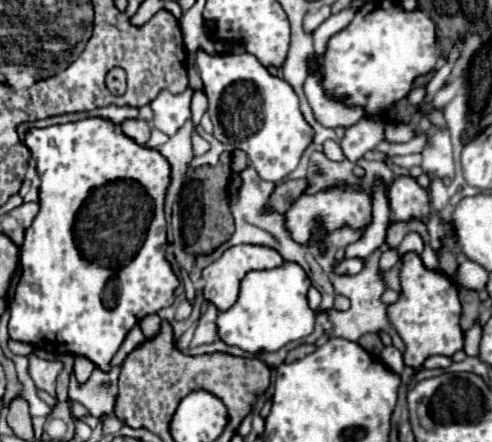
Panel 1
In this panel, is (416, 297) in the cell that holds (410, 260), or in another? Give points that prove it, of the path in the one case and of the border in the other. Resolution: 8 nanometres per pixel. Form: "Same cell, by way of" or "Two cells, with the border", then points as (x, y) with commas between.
Same cell, by way of (414, 279)

